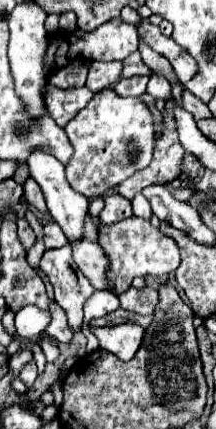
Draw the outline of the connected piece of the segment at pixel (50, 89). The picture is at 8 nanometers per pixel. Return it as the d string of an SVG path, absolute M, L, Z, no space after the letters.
M47 85L45 91L45 107L49 115L55 119L59 127L65 127L93 97L89 89L59 89L55 85Z

